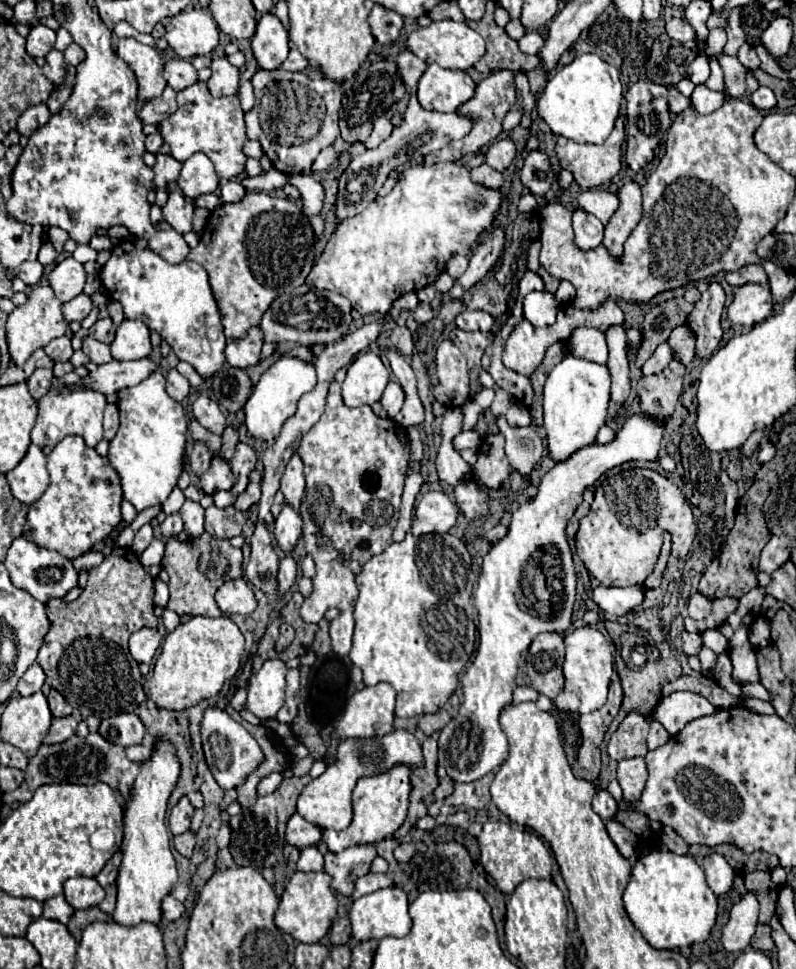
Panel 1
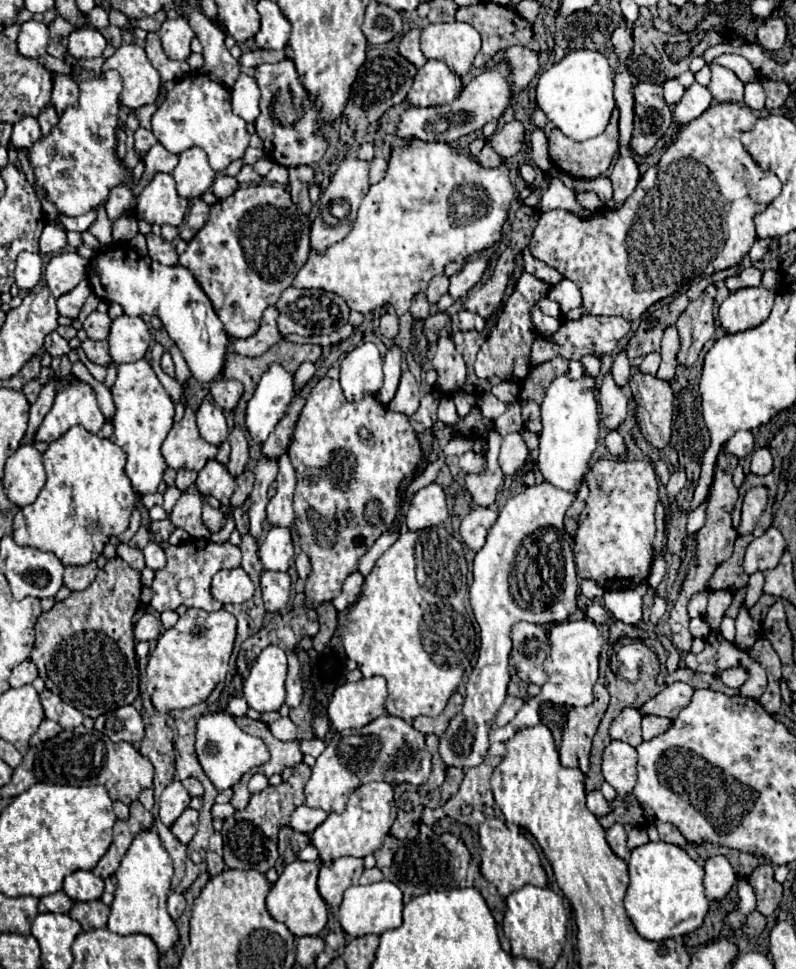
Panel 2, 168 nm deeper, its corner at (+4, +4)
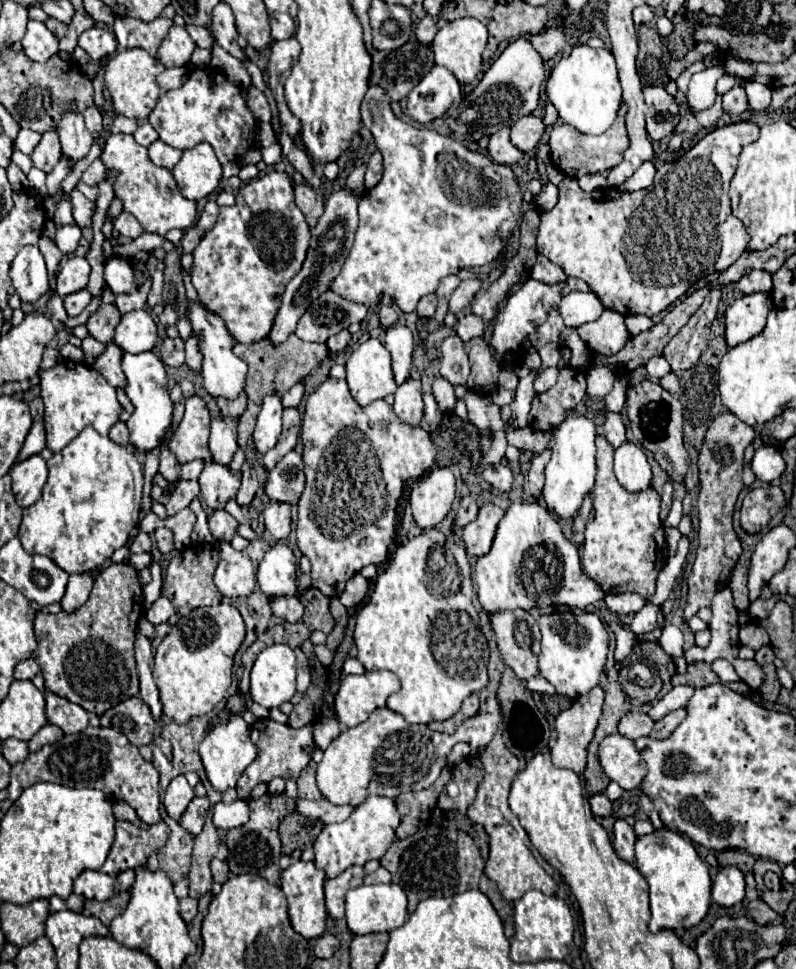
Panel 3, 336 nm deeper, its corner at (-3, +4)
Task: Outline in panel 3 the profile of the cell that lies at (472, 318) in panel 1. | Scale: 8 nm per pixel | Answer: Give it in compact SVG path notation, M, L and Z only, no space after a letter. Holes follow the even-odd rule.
M471 312L467 314L461 314L459 316L459 322L455 326L455 332L457 336L463 340L463 342L469 342L471 338L477 338L477 336L483 336L483 320Z

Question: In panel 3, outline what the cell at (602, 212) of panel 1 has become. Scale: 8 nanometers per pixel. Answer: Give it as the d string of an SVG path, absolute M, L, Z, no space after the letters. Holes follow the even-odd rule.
M587 174L587 176L581 176L579 178L579 186L587 192L591 190L597 190L597 188L607 188L607 180L601 176L601 174Z

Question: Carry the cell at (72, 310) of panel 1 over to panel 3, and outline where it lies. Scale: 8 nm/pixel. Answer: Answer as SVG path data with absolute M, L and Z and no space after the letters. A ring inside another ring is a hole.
M85 288L85 290L79 290L79 292L73 292L65 298L65 310L69 316L79 316L83 312L83 308L91 302L91 292Z

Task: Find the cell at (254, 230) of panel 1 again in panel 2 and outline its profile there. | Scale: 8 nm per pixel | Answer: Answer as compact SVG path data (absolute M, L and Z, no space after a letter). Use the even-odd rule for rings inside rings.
M242 184L232 196L218 200L210 208L208 222L200 232L188 242L184 254L180 254L180 264L192 268L198 284L210 298L224 330L230 338L252 336L262 320L262 312L274 306L278 296L292 284L298 270L304 266L310 254L310 220L308 216L292 204L290 194L278 184Z

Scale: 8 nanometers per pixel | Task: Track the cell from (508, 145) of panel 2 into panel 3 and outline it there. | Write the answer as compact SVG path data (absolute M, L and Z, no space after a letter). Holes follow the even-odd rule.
M533 114L523 116L511 126L511 142L523 152L531 152L541 140L545 128L547 126L539 116L533 116Z

